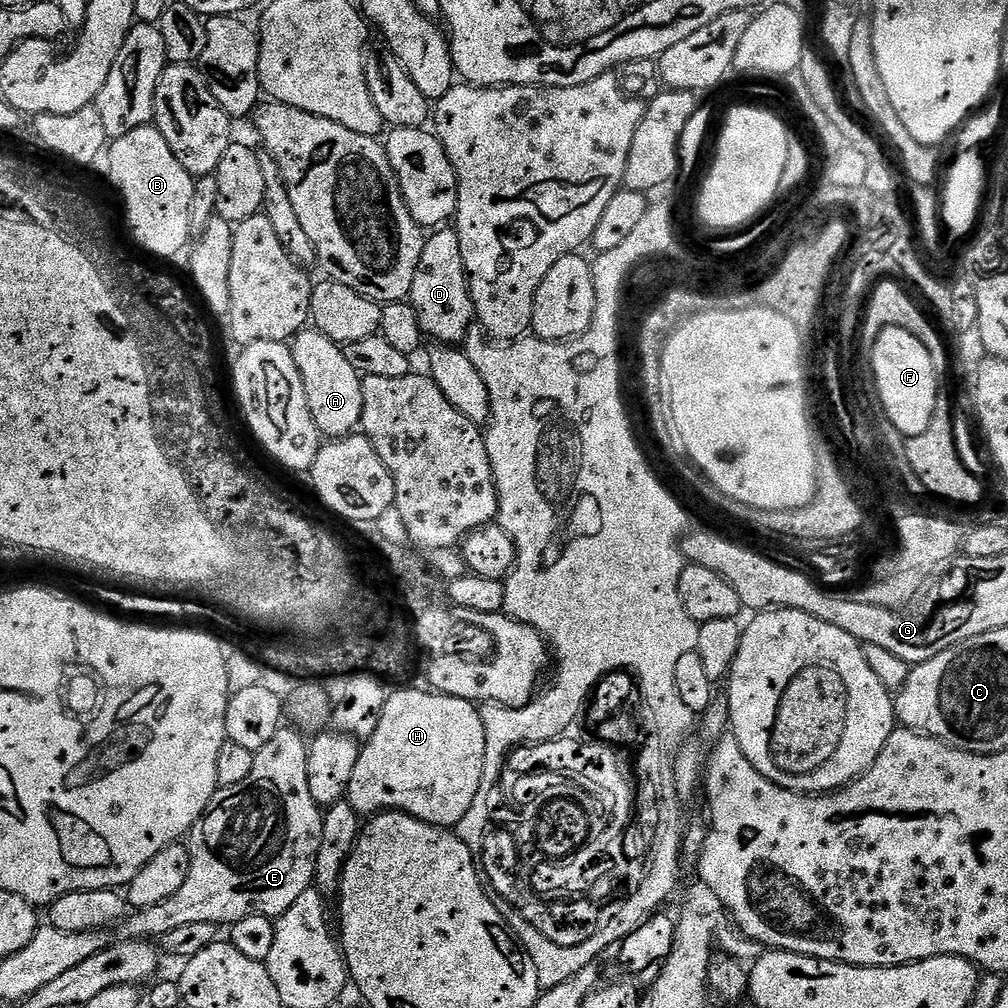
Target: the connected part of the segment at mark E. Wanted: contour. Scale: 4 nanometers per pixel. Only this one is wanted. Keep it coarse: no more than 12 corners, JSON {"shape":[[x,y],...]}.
{"shape":[[282,726],[217,787],[182,890],[127,932],[280,917],[313,887],[324,812]]}

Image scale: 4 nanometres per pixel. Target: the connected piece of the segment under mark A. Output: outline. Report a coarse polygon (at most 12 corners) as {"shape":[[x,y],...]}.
{"shape":[[314,326],[290,347],[318,431],[355,433],[362,376]]}

